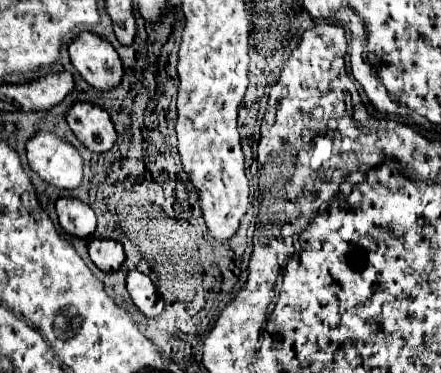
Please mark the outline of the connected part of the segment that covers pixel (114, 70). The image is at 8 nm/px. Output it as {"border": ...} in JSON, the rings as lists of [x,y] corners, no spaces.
{"border":[[[93,31],[79,33],[69,45],[69,57],[81,77],[95,89],[109,91],[121,83],[123,67],[113,45]]]}

